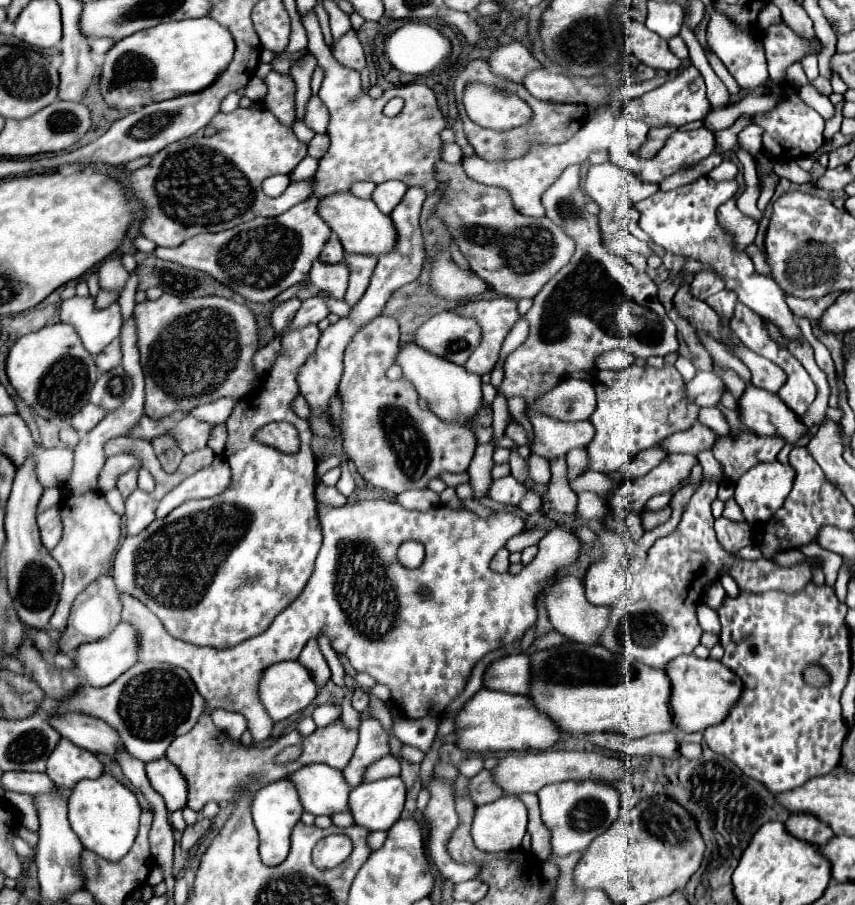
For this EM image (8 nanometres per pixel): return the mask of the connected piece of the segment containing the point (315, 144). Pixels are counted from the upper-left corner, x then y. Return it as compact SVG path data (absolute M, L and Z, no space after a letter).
M317 133L309 143L309 153L307 155L313 157L313 159L321 159L321 155L325 155L327 149L329 149L329 137Z

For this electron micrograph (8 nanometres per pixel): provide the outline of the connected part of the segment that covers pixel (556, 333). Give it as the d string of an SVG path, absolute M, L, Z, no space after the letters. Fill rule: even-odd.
M579 165L567 167L561 177L543 193L545 215L565 227L577 241L571 261L535 295L533 307L525 313L529 337L505 361L501 391L505 397L523 395L527 403L557 385L563 373L587 371L595 367L595 357L603 351L625 349L639 359L651 355L665 357L679 351L675 325L657 301L657 285L647 273L637 271L625 259L611 255L599 233L597 217L585 209L585 195L579 187Z

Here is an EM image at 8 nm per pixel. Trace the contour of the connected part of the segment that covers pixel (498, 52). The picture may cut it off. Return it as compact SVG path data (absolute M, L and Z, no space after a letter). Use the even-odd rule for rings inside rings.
M511 39L505 45L499 45L489 55L489 63L493 65L493 73L509 77L511 81L521 83L521 77L529 73L529 69L541 67L539 61L533 57L529 47L519 39Z

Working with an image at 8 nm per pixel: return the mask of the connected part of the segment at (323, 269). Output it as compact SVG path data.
M321 261L313 263L309 281L319 289L329 293L331 297L343 301L348 287L349 270L345 267L345 263L337 263L337 265L325 265Z

